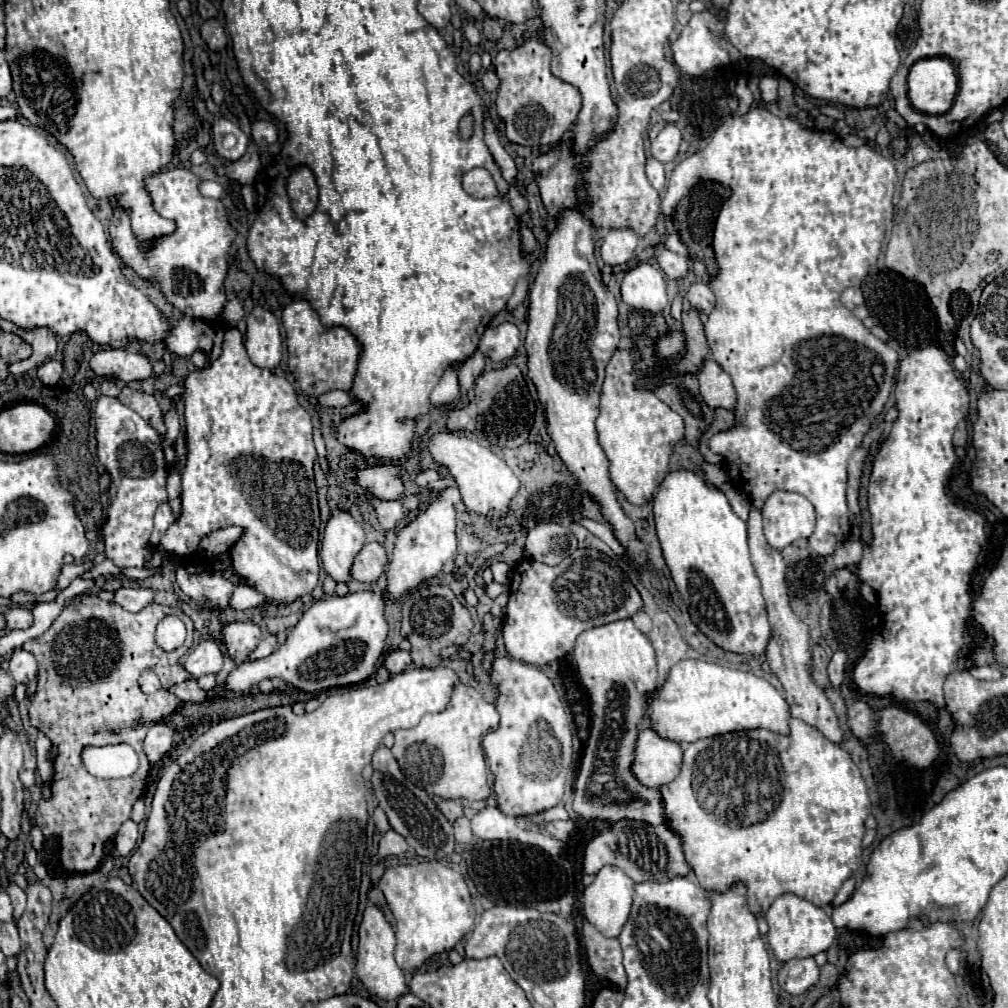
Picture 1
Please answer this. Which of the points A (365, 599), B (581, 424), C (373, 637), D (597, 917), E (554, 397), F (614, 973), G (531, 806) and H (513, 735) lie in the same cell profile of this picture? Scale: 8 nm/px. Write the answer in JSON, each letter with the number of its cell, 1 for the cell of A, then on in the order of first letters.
{"A":1,"B":2,"C":1,"D":3,"E":2,"F":4,"G":5,"H":5}

